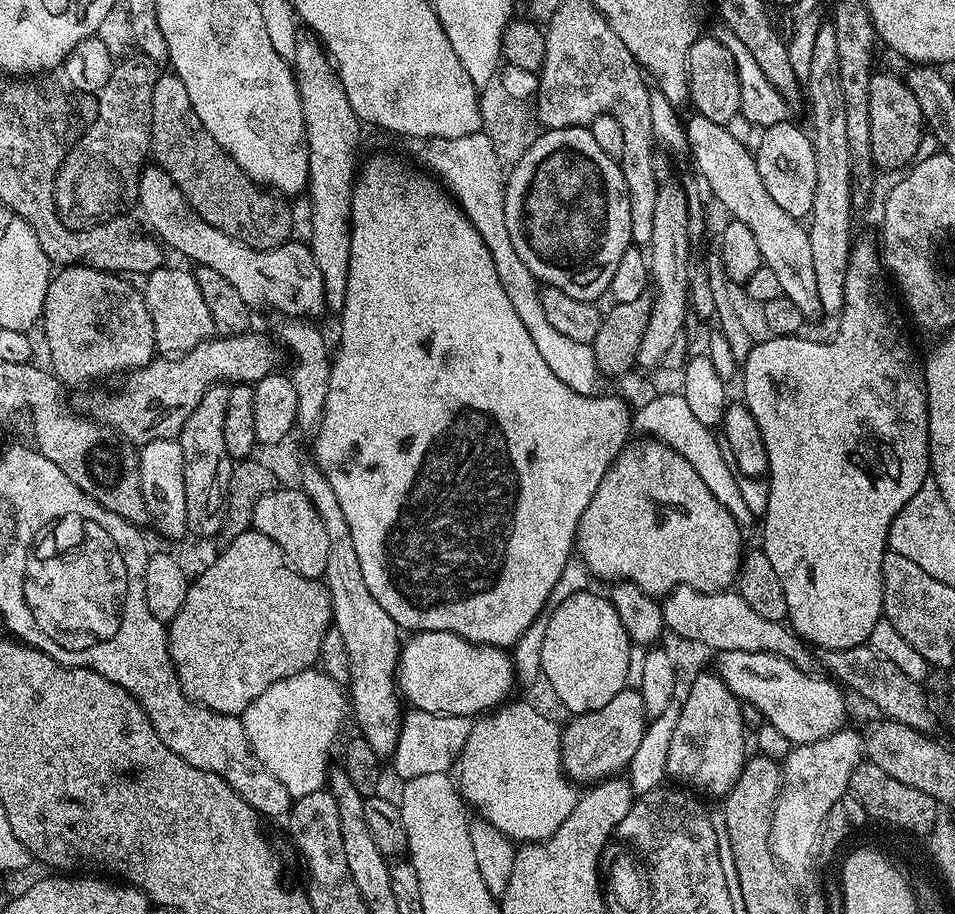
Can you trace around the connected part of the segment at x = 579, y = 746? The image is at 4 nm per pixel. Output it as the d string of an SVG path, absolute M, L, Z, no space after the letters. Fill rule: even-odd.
M629 687L615 694L601 709L568 720L560 734L560 753L569 780L588 786L623 773L634 758L634 750L638 750L645 731L642 698L637 689Z

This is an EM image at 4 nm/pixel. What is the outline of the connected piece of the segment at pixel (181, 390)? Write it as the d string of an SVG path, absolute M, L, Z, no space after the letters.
M249 330L241 336L217 335L203 340L175 358L153 358L144 368L127 373L128 381L120 392L102 397L96 404L95 415L133 446L175 440L204 392L211 387L221 382L255 385L264 376L273 375L277 348L273 344L256 330Z

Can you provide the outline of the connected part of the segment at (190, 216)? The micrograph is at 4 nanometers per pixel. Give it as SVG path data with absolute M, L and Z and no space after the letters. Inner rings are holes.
M148 166L143 169L138 182L136 199L138 207L140 206L145 218L148 219L147 227L169 249L172 247L174 251L181 252L186 259L193 260L193 265L222 274L222 278L226 278L226 282L230 282L230 286L234 286L234 290L242 294L242 302L246 302L249 308L253 310L273 308L274 311L281 312L281 317L284 318L316 318L312 316L325 311L322 270L318 270L318 264L314 262L314 254L307 243L289 242L274 249L258 250L246 246L246 242L238 242L238 238L230 238L230 234L222 234L222 230L210 226L210 222L203 220L193 210L190 202L186 202L182 190L176 188L176 183L170 178L170 174L166 174L159 166Z

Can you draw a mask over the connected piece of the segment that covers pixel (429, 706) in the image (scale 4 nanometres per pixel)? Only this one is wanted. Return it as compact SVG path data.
M446 630L417 632L409 637L400 650L398 692L407 703L409 700L412 708L439 716L476 718L509 699L508 691L514 685L514 665L505 649L472 644Z

